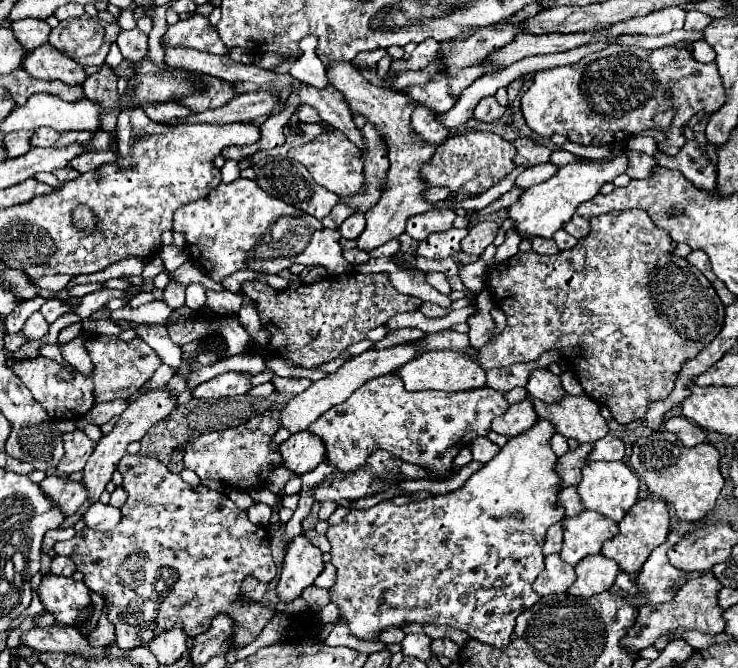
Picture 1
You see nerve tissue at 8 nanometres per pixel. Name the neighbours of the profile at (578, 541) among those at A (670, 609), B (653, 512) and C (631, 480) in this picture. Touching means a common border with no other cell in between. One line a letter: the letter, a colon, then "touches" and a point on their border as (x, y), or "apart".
A: apart
B: touches (610, 538)
C: touches (602, 514)

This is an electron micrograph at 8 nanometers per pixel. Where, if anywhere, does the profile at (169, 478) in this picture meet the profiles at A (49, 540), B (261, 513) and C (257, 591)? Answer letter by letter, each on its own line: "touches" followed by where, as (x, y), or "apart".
A: touches (64, 540)
B: touches (252, 521)
C: touches (241, 588)

